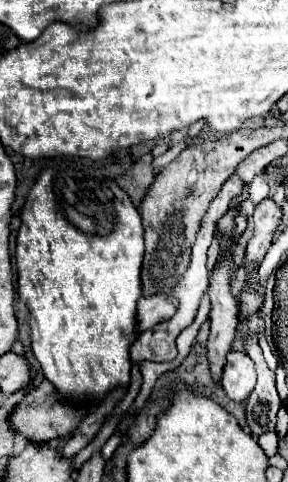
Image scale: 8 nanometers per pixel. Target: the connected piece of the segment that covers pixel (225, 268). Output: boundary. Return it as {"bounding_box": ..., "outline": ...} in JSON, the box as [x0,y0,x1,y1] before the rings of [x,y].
{"bounding_box":[208,200,254,380],"outline":[[[244,200],[240,206],[228,208],[228,212],[222,218],[216,220],[216,234],[220,236],[220,260],[216,262],[214,270],[210,272],[210,286],[208,286],[208,296],[210,296],[210,304],[212,304],[212,310],[210,310],[210,324],[212,326],[210,326],[210,338],[208,338],[208,360],[210,360],[210,370],[212,370],[214,380],[220,380],[220,376],[222,376],[222,368],[226,364],[226,354],[230,352],[230,344],[234,340],[236,326],[238,326],[238,302],[236,302],[236,296],[232,292],[232,282],[234,282],[236,272],[238,272],[238,266],[234,264],[234,258],[232,258],[232,252],[234,252],[234,246],[236,246],[236,240],[234,240],[236,218],[240,214],[250,218],[252,210],[254,210],[254,204]]]}

